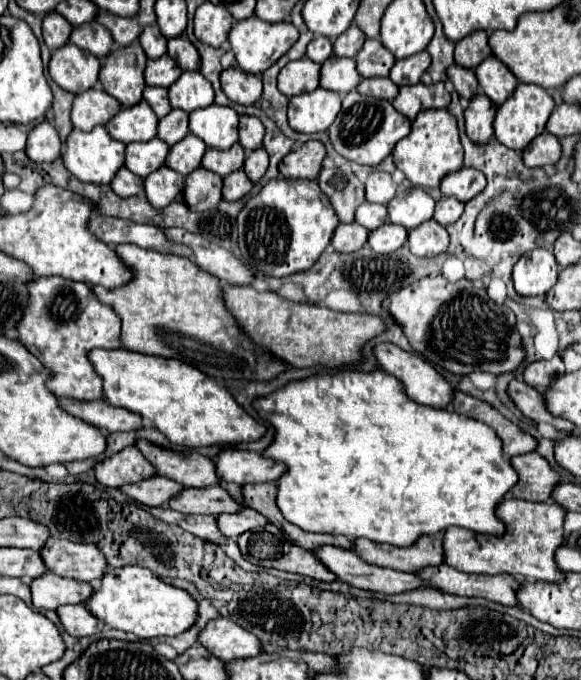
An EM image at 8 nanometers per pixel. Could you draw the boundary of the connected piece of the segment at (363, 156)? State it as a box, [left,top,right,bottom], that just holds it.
[329,90,411,166]

